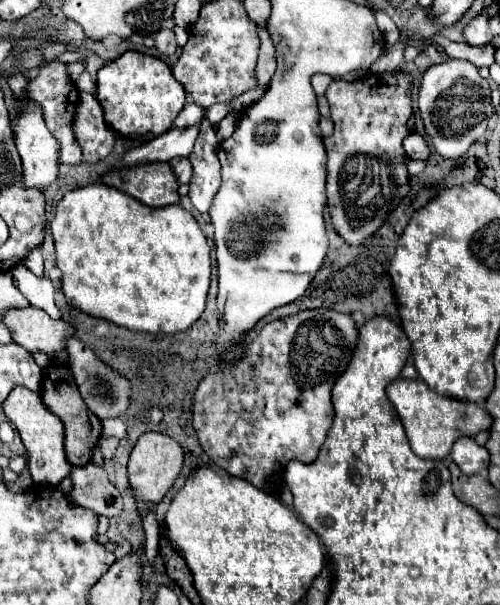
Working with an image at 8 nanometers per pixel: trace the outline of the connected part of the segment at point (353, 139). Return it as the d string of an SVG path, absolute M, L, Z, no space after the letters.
M405 73L369 75L357 81L333 81L325 93L331 105L331 119L335 123L333 137L323 137L327 149L327 199L333 227L339 235L351 243L361 245L365 237L373 235L385 221L385 217L399 205L409 191L409 173L405 167L405 151L401 141L409 135L407 119L411 117L411 79Z

